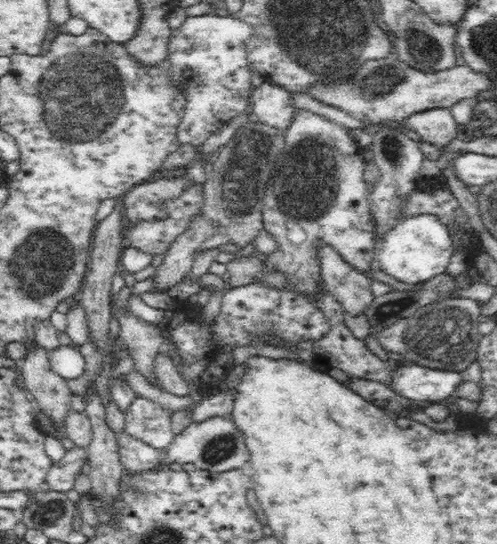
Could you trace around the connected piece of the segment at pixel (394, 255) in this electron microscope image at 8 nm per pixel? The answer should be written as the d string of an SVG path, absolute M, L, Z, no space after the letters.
M422 213L401 219L386 232L383 242L375 251L376 262L383 272L409 286L425 282L434 276L445 273L449 258L454 254L451 231L436 216Z

